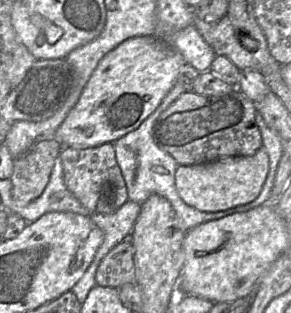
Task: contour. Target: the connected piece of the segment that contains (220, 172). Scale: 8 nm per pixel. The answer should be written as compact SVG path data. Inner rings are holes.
M261 146L252 156L229 156L196 165L179 165L175 186L182 200L203 212L218 212L255 200L269 171L269 157Z

